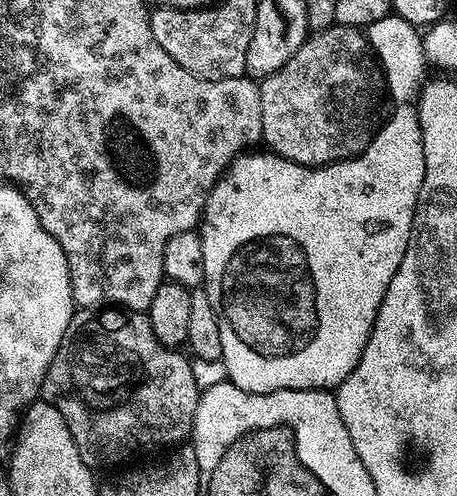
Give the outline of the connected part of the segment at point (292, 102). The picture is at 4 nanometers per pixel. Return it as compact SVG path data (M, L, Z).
M334 25L325 31L312 32L283 69L260 80L264 146L272 154L302 163L305 167L341 163L344 159L354 159L363 154L375 139L373 122L377 119L377 83L373 80L373 67L375 71L371 48L358 28Z

